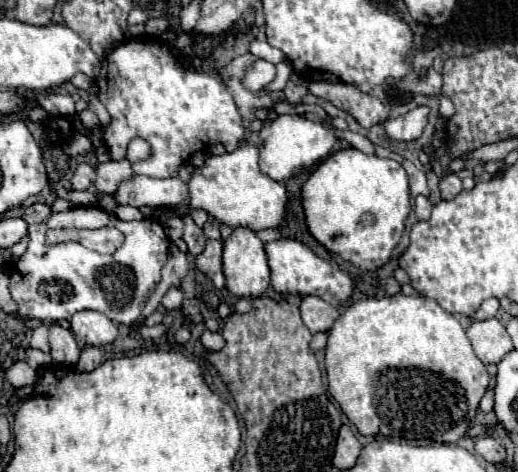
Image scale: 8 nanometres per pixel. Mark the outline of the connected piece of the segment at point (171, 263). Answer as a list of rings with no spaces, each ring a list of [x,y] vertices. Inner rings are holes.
[[[172,244],[172,246],[170,246],[170,252],[168,252],[168,262],[166,262],[164,268],[162,268],[162,278],[160,278],[160,282],[156,284],[156,290],[152,292],[152,296],[148,298],[148,302],[146,302],[146,306],[144,306],[144,310],[142,310],[142,318],[146,318],[148,314],[152,314],[152,312],[158,308],[158,304],[160,304],[162,296],[166,294],[166,290],[168,290],[170,286],[178,286],[178,284],[184,280],[186,274],[188,274],[188,258],[186,258],[184,252],[180,252],[180,250]]]

